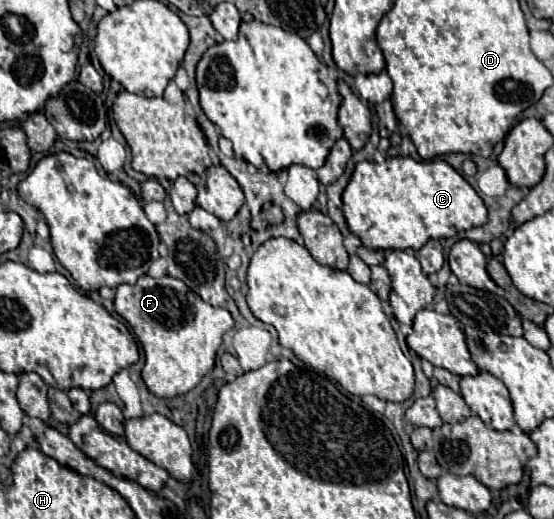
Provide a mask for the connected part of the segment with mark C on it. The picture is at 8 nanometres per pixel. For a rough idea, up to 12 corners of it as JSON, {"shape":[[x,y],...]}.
{"shape":[[359,162],[347,228],[369,250],[419,250],[487,222],[447,162]]}

